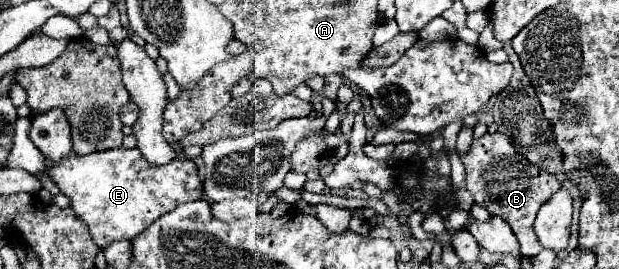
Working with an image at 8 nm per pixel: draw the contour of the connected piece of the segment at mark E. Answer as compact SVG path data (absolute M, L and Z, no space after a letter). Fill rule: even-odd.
M124 146L86 156L70 152L56 164L46 158L46 174L70 198L76 218L88 226L90 238L100 248L106 248L114 240L132 240L182 202L202 198L202 182L192 160L174 158L164 166L152 166L136 148Z

